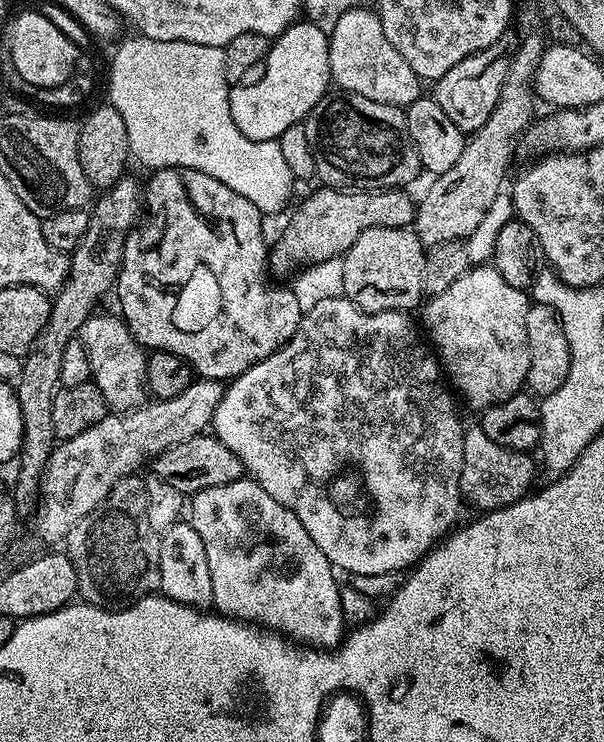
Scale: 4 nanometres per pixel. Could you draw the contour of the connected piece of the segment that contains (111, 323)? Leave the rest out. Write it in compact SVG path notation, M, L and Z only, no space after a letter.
M93 314L80 327L78 333L78 339L86 350L86 358L90 358L91 383L96 384L98 390L102 390L102 398L106 398L108 407L113 413L130 412L133 408L140 407L146 400L144 375L148 356L119 315L100 315Z

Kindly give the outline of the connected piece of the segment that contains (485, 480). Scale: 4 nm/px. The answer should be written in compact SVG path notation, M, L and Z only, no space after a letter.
M472 426L464 433L462 446L462 478L460 479L460 495L468 500L476 510L505 508L518 502L523 496L533 491L532 479L538 472L538 464L531 460L528 452L515 452L506 446L498 446L498 442L490 442L484 431Z

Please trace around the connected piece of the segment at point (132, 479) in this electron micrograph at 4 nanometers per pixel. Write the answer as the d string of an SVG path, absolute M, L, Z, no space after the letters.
M133 474L119 480L110 494L96 507L90 510L68 531L66 551L70 562L74 562L76 571L76 591L79 599L95 608L119 610L129 604L135 604L144 596L151 596L160 587L160 536L150 526L150 517L146 514L146 486L139 475Z

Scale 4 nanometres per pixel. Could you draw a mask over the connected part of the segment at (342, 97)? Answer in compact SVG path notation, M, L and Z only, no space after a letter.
M329 91L302 122L310 138L316 176L321 185L345 190L403 189L422 169L410 138L405 109L370 102L362 94Z

